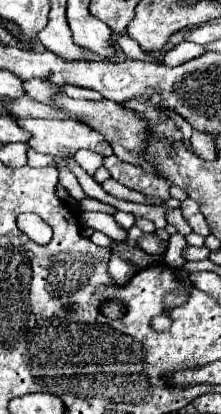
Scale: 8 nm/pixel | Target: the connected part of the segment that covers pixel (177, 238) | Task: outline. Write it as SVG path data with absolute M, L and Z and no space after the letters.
M174 234L174 238L170 238L168 250L166 250L166 254L164 254L164 262L166 262L168 266L172 266L174 270L182 268L184 262L186 262L184 256L182 256L182 252L184 252L186 246L188 246L186 238L184 238L182 234Z

